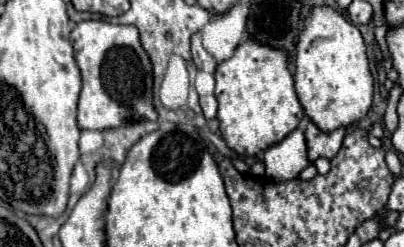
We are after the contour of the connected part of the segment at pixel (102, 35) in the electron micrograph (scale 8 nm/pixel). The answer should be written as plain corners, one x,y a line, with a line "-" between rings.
86,20
74,26
70,42
82,72
82,92
78,100
78,126
82,130
118,128
134,114
156,120
158,114
152,106
152,66
134,26

